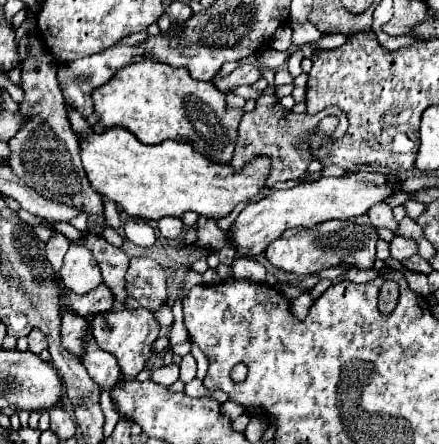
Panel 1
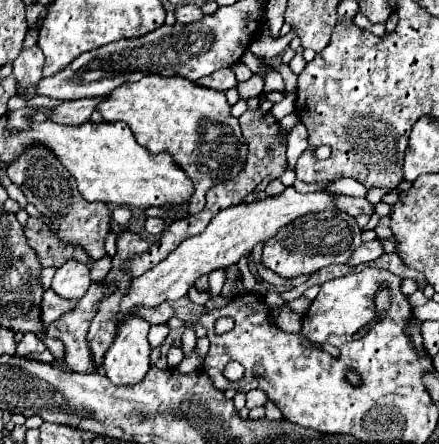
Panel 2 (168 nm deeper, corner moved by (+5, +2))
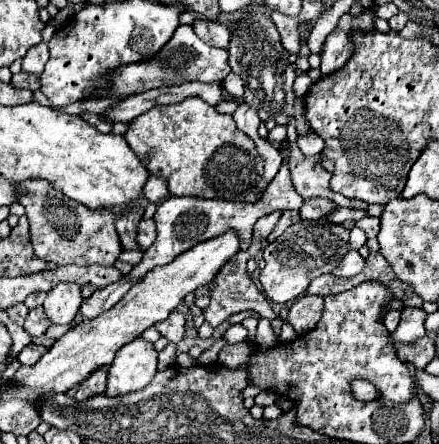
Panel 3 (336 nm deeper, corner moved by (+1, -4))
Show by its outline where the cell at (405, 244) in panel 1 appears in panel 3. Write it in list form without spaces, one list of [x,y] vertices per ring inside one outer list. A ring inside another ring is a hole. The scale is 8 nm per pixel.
[[[350,251],[350,253],[342,259],[342,263],[340,263],[338,271],[334,271],[334,275],[338,275],[338,277],[352,277],[352,275],[358,275],[358,271],[362,271],[364,265],[366,265],[364,257],[362,257],[358,251]]]

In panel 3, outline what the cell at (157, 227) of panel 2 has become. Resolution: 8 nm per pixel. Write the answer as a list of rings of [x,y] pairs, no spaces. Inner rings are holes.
[[[142,219],[138,225],[138,243],[142,243],[142,249],[150,247],[156,239],[156,225],[152,219]]]

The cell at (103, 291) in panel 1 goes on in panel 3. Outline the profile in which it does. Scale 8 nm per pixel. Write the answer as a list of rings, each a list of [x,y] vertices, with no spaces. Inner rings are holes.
[[[36,307],[36,309],[32,309],[32,311],[28,313],[26,323],[24,323],[24,329],[26,329],[32,337],[34,337],[34,335],[38,337],[38,335],[44,335],[50,325],[52,325],[52,323],[50,323],[50,319],[46,317],[44,309],[42,309],[42,307]]]

